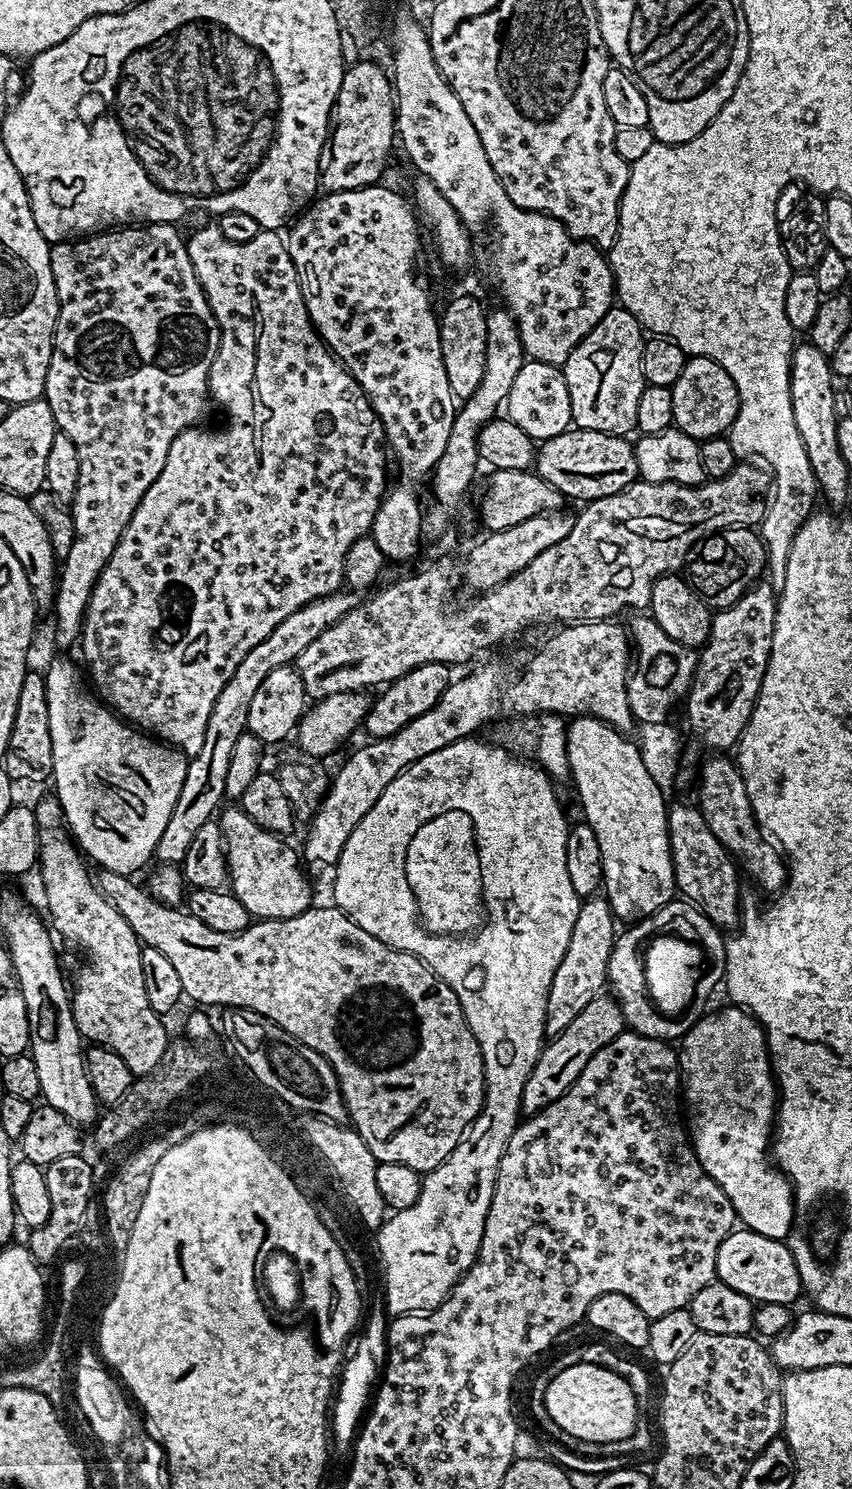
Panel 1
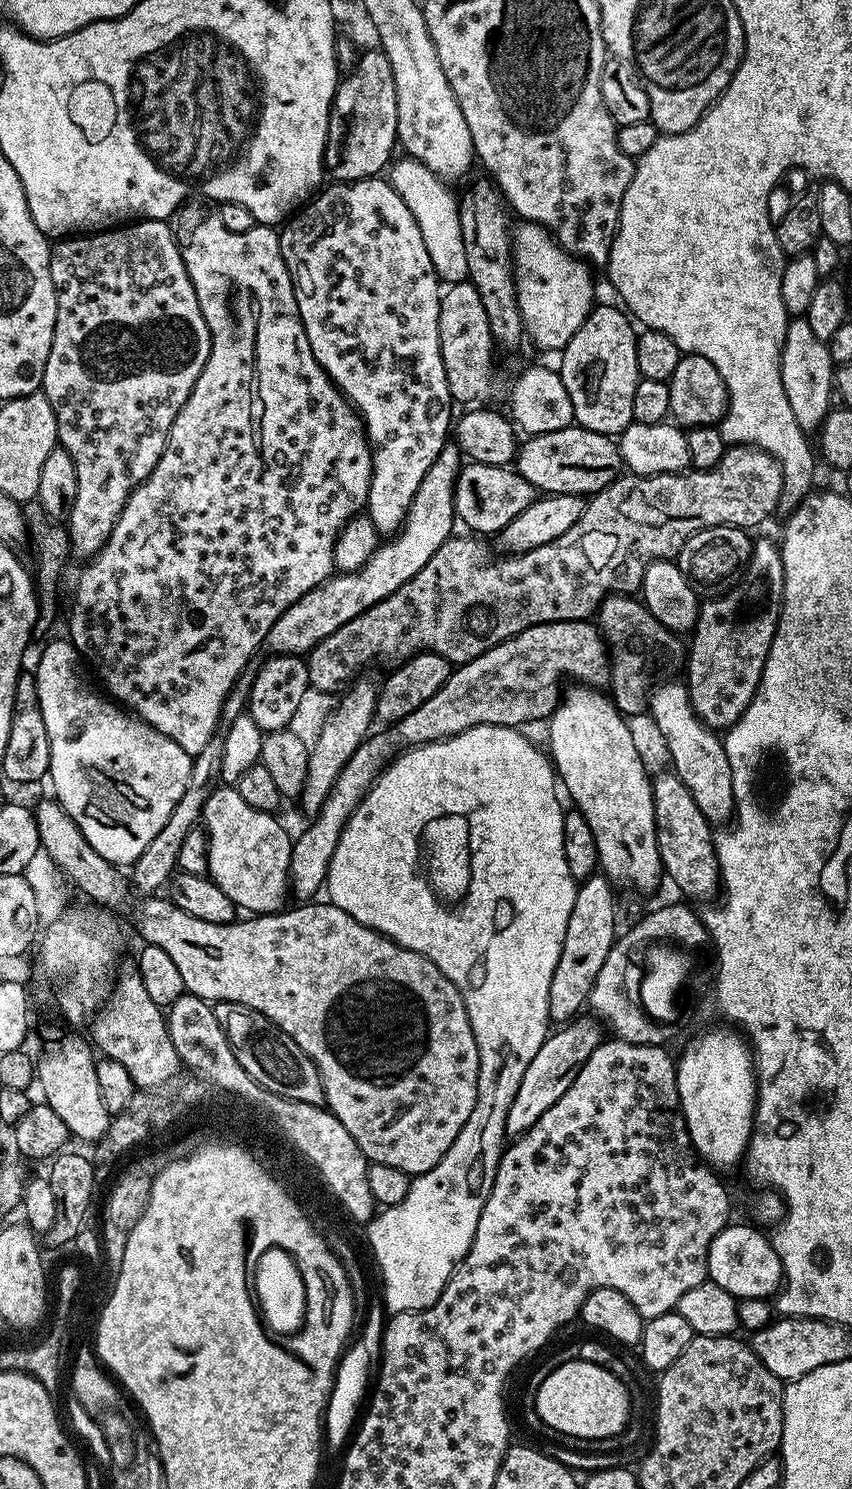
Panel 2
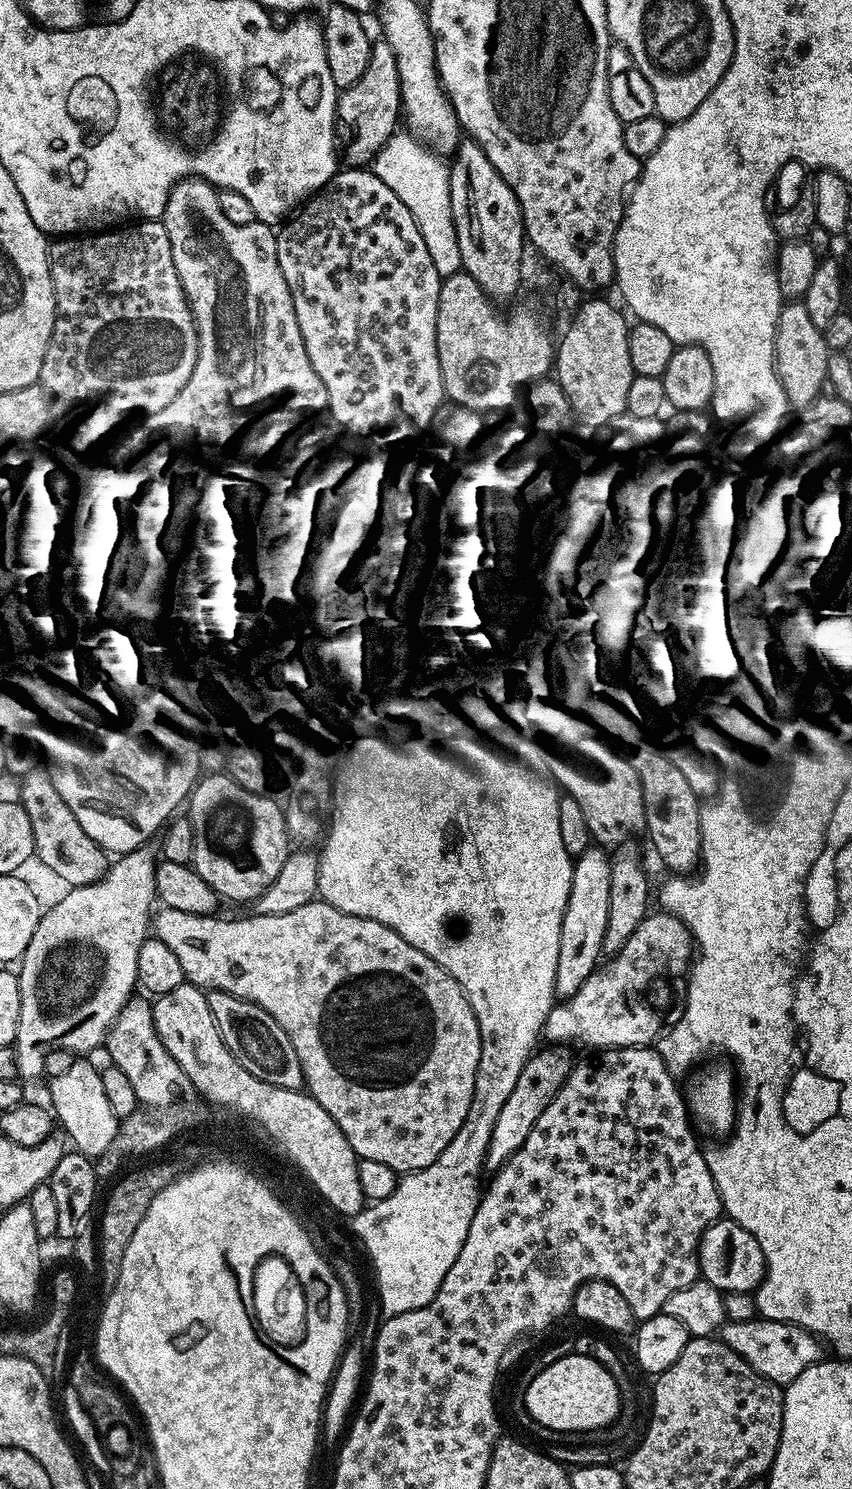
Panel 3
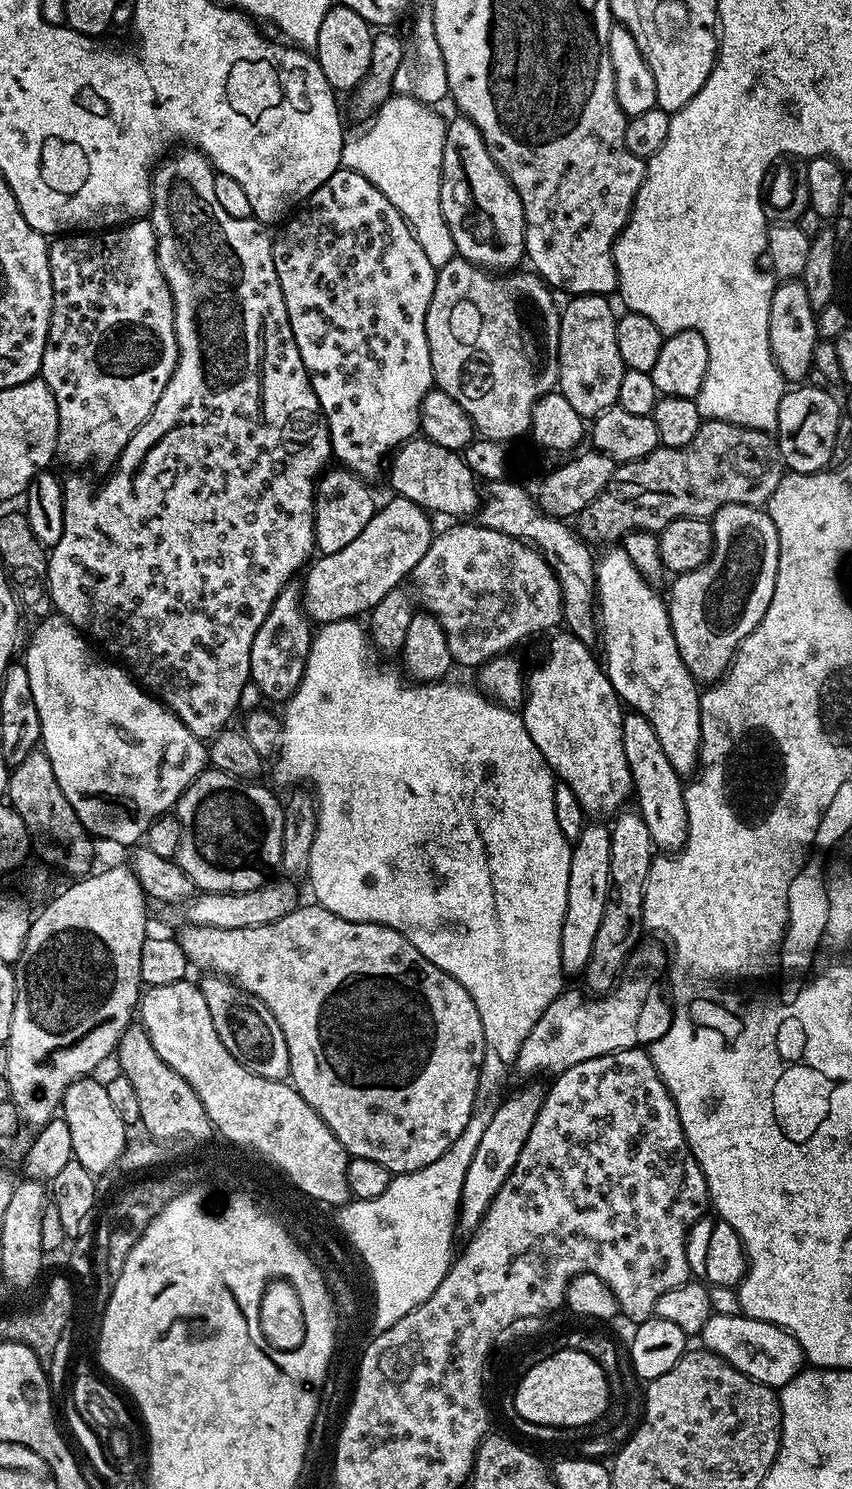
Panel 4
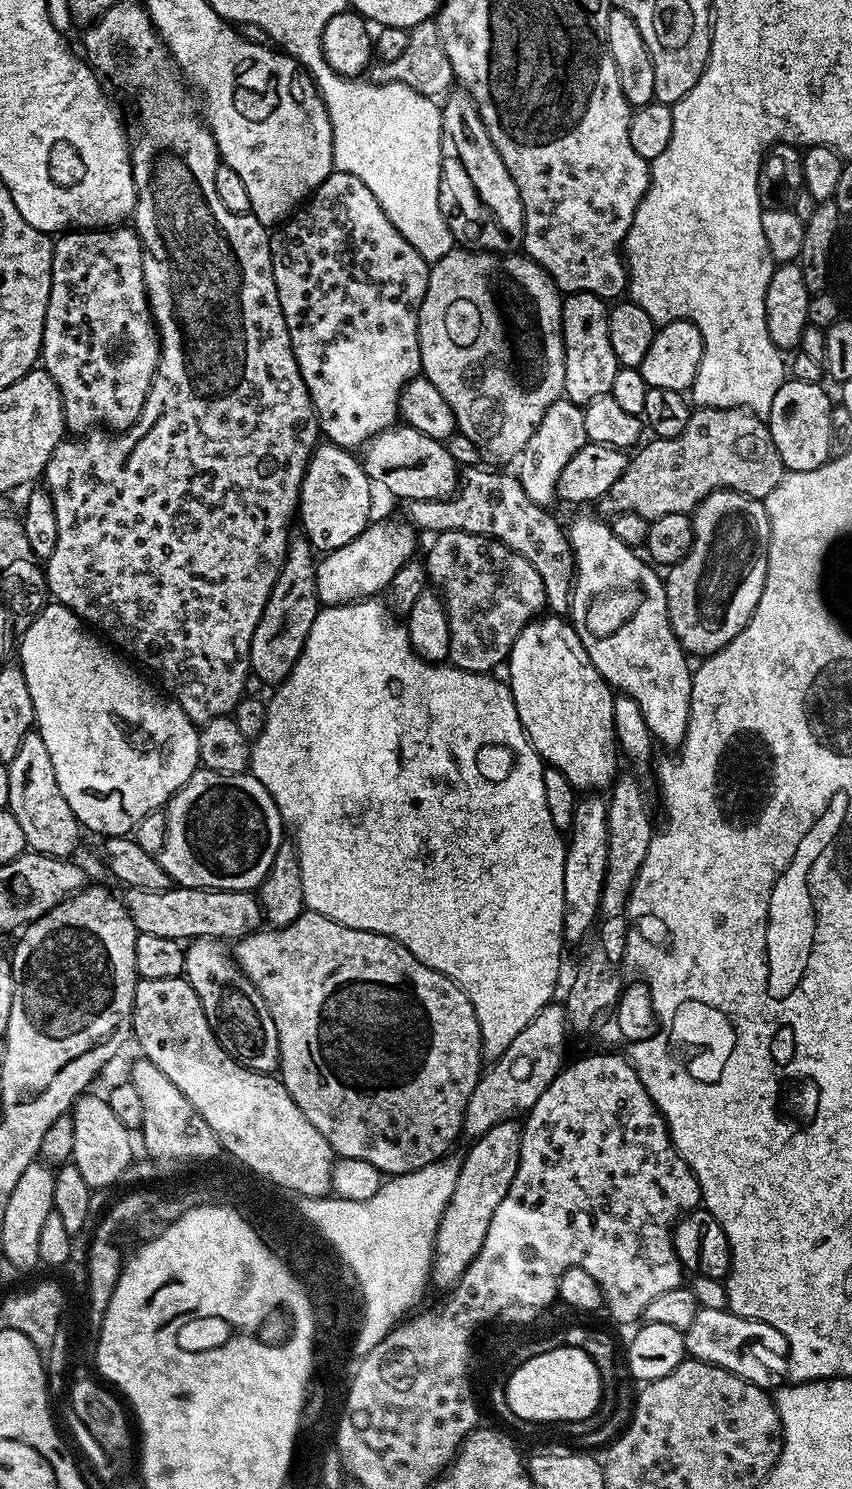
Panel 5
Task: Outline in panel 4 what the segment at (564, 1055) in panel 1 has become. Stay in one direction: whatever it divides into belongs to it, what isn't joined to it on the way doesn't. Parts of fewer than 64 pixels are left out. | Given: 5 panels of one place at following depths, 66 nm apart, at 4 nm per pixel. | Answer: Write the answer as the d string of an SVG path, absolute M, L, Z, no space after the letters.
M524 1082L517 1092L512 1092L504 1101L499 1101L494 1110L494 1118L486 1126L482 1139L478 1142L478 1150L474 1150L474 1158L470 1158L470 1166L466 1170L466 1178L462 1182L462 1198L458 1213L458 1228L461 1233L471 1234L482 1222L490 1202L502 1190L502 1182L510 1178L510 1170L514 1170L514 1162L518 1162L518 1154L522 1154L522 1146L526 1146L526 1138L530 1138L530 1129L534 1126L534 1118L538 1118L538 1110L542 1110L545 1085L540 1082Z

